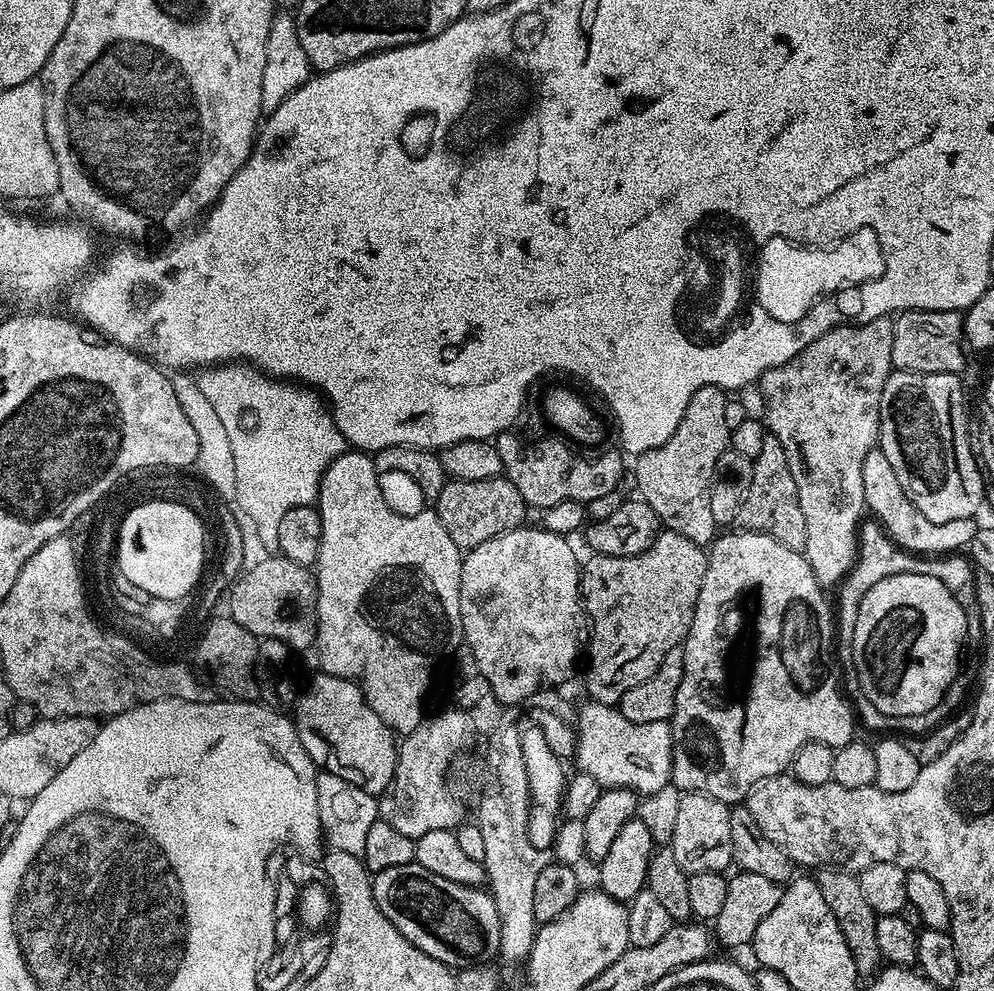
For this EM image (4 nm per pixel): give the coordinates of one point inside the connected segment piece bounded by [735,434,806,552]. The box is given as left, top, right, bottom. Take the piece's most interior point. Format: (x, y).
(770, 506)

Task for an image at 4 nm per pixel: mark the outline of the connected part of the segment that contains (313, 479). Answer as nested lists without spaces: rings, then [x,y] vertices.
[[[228,362],[201,372],[204,373],[195,377],[196,385],[202,390],[202,394],[206,394],[210,406],[214,406],[218,419],[226,430],[226,438],[230,438],[230,454],[234,454],[236,475],[235,501],[251,515],[258,526],[259,537],[269,550],[276,550],[278,522],[282,522],[286,510],[317,503],[324,471],[346,451],[344,435],[340,433],[336,417],[326,407],[325,401],[315,391],[299,383],[273,378],[244,362]]]

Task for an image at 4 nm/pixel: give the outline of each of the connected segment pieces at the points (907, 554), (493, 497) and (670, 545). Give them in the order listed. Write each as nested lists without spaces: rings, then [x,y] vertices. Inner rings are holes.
[[[865,519],[858,528],[856,563],[852,565],[851,570],[848,571],[838,588],[838,593],[840,592],[840,616],[838,612],[838,623],[834,628],[834,652],[839,659],[840,656],[844,662],[852,659],[852,639],[854,638],[852,604],[862,602],[860,592],[866,594],[866,590],[870,590],[870,586],[882,582],[882,578],[893,576],[899,572],[926,574],[930,578],[938,578],[938,582],[942,582],[942,586],[946,586],[946,590],[950,590],[950,594],[958,594],[960,584],[964,584],[964,582],[978,582],[974,565],[967,555],[944,554],[939,558],[929,558],[924,554],[910,552],[907,548],[901,548],[875,519]]]
[[[498,475],[478,482],[449,479],[434,502],[434,511],[456,545],[462,550],[471,550],[482,546],[482,542],[490,542],[490,538],[521,527],[525,523],[526,505],[514,482]]]
[[[667,530],[661,531],[660,535],[656,537],[656,541],[646,550],[642,550],[642,554],[634,554],[633,556],[601,556],[594,554],[582,565],[582,603],[590,625],[590,639],[586,645],[586,660],[588,656],[589,693],[587,695],[591,699],[598,701],[600,704],[619,705],[622,694],[626,690],[630,690],[630,686],[638,686],[638,682],[646,682],[646,678],[650,678],[650,674],[654,674],[654,670],[658,670],[658,666],[662,666],[662,658],[666,658],[666,654],[670,654],[670,650],[683,645],[692,625],[698,594],[702,590],[702,578],[706,578],[707,565],[708,552],[701,545],[690,542],[690,538],[682,538],[682,534]]]

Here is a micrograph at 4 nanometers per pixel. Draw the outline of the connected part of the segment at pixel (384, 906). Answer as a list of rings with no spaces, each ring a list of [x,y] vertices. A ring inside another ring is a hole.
[[[413,862],[375,873],[372,897],[386,919],[414,947],[453,970],[475,965],[500,947],[498,910],[491,891],[483,887],[450,882]]]

